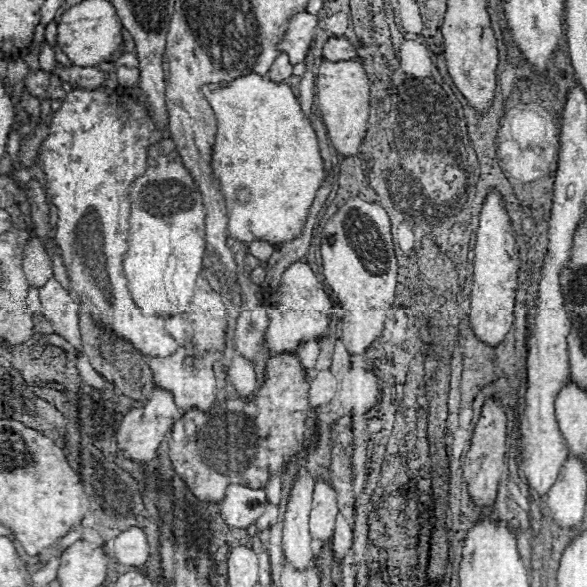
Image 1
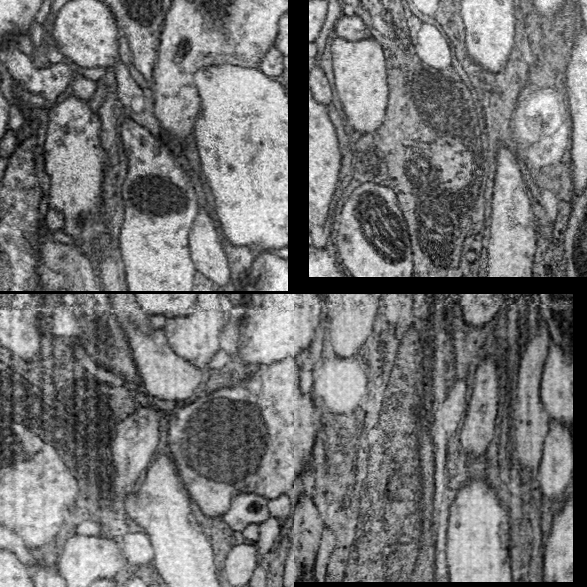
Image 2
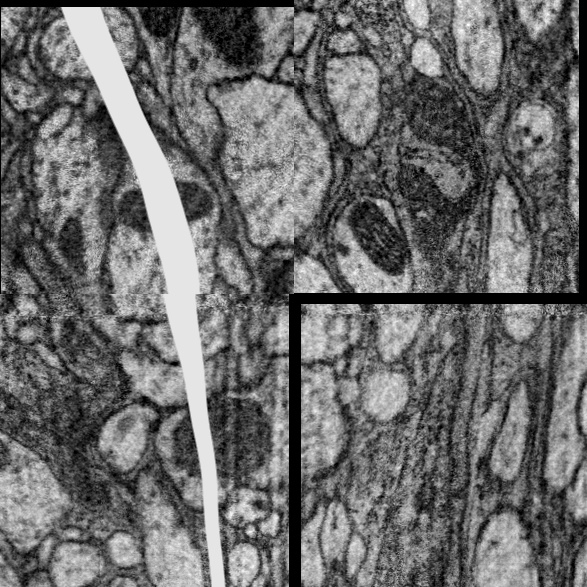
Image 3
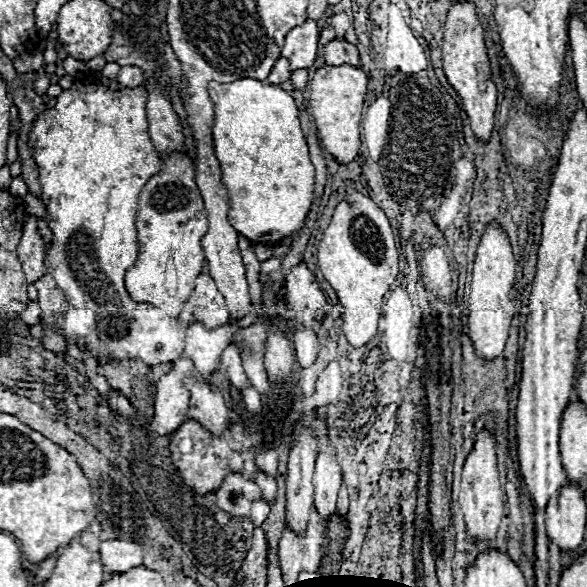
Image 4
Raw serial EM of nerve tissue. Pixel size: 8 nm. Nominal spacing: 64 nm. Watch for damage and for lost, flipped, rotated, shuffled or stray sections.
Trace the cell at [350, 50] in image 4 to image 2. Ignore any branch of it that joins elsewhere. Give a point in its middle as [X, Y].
[350, 27]

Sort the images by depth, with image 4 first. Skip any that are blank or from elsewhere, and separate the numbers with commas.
4, 1, 3, 2

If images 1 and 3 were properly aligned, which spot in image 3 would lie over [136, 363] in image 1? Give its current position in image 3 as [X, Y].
[114, 368]

